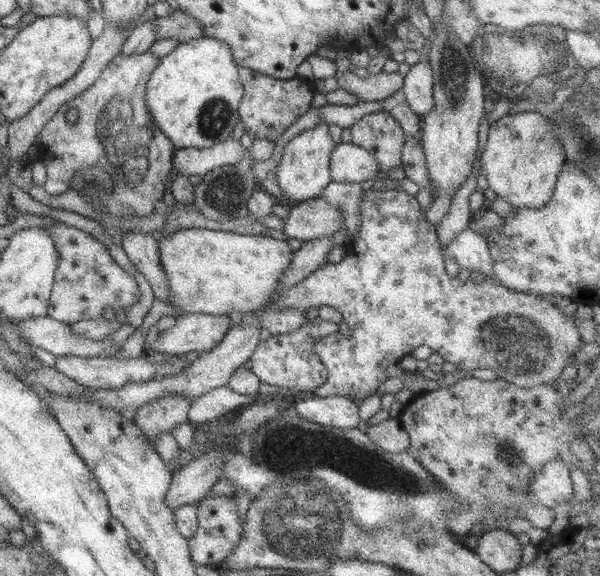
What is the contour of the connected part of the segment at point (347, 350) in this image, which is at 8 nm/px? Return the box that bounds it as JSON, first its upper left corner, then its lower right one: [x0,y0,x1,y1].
[272,188,584,403]

